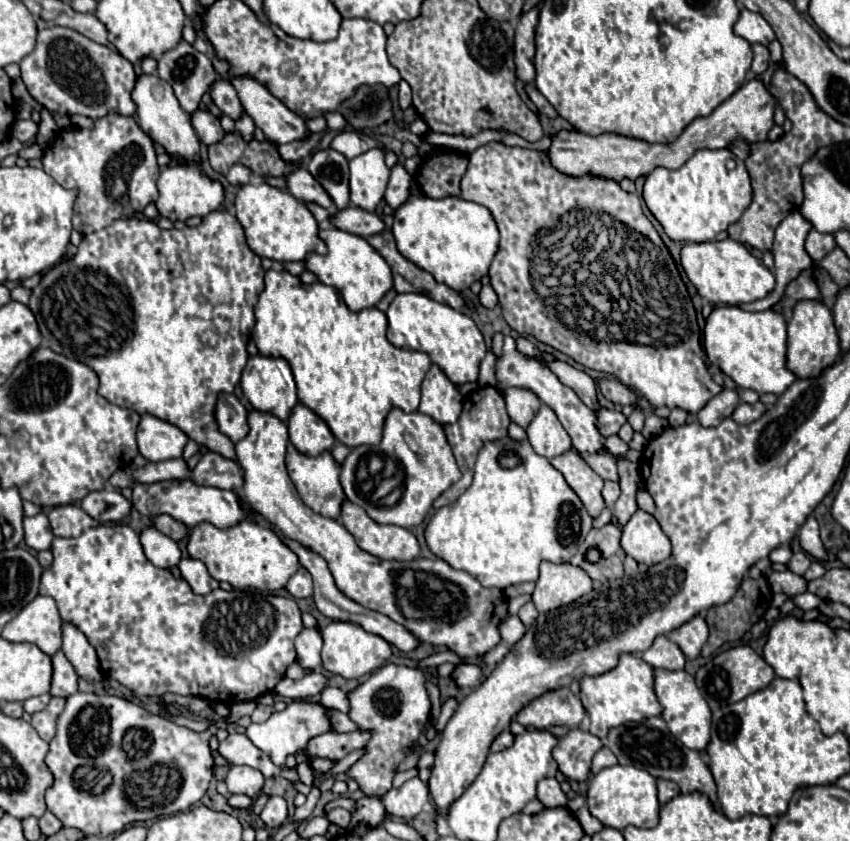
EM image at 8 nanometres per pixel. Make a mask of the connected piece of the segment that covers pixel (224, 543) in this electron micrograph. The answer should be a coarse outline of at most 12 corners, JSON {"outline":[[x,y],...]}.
{"outline":[[208,522],[188,554],[232,588],[280,590],[298,556],[266,526]]}

